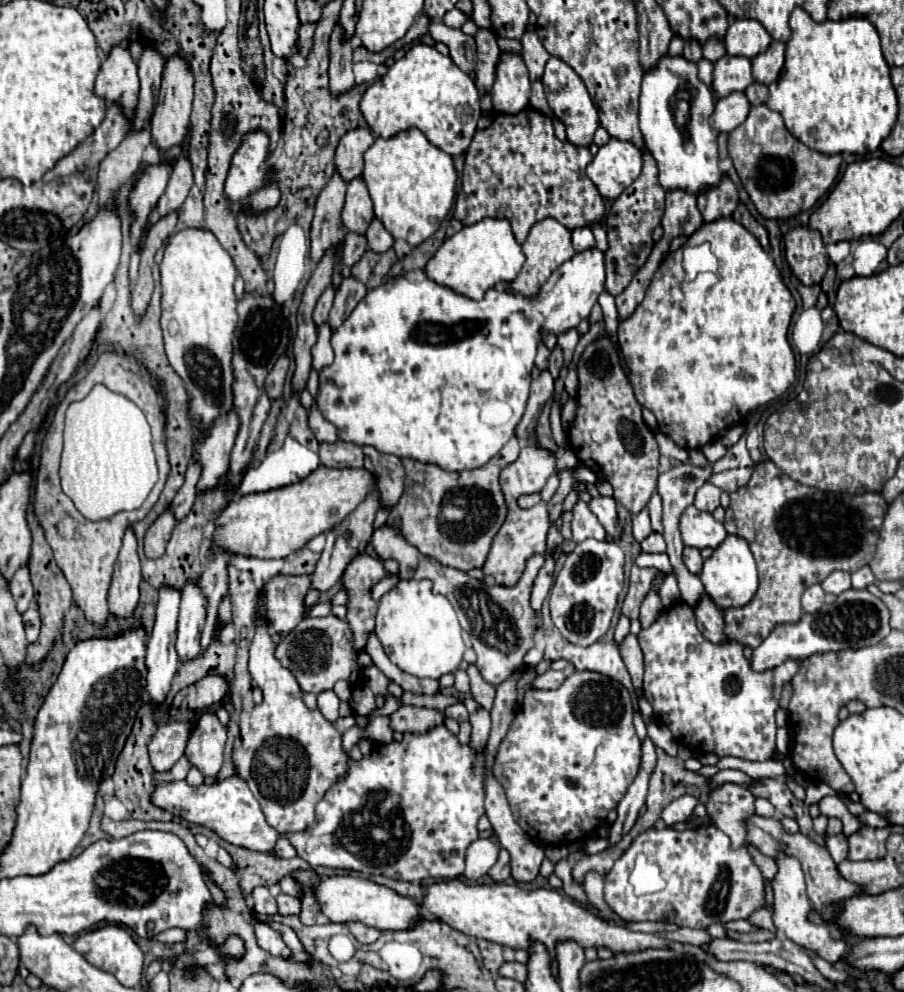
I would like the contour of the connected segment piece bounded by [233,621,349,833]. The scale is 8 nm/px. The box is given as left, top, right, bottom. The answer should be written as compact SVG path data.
M255 621L255 637L249 651L249 673L263 689L261 705L255 705L249 733L241 735L233 747L235 773L247 781L259 801L267 823L277 833L303 831L315 821L315 805L339 781L345 779L349 753L343 749L341 733L323 717L319 709L311 711L301 701L301 689L295 677L281 669L273 657L269 625Z

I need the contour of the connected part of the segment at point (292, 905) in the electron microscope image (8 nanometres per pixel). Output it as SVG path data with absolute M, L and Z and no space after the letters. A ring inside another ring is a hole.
M281 893L277 897L277 907L279 907L279 915L299 915L301 901L297 897L289 897Z

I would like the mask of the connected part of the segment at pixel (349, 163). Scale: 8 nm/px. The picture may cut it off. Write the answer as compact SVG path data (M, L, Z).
M353 129L353 133L345 133L335 151L335 171L341 175L345 183L353 181L363 173L363 153L375 141L375 135L367 129Z

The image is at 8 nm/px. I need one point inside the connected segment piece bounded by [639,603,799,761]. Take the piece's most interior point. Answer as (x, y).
(710, 699)

